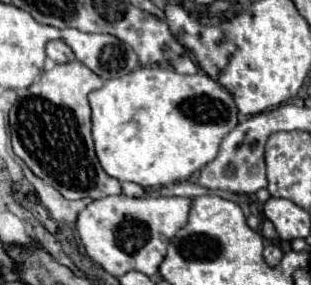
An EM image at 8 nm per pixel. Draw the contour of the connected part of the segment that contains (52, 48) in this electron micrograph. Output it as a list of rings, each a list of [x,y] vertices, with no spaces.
[[[62,39],[48,41],[48,43],[46,43],[46,55],[48,55],[54,63],[68,63],[68,61],[74,61],[72,49],[70,49]]]

